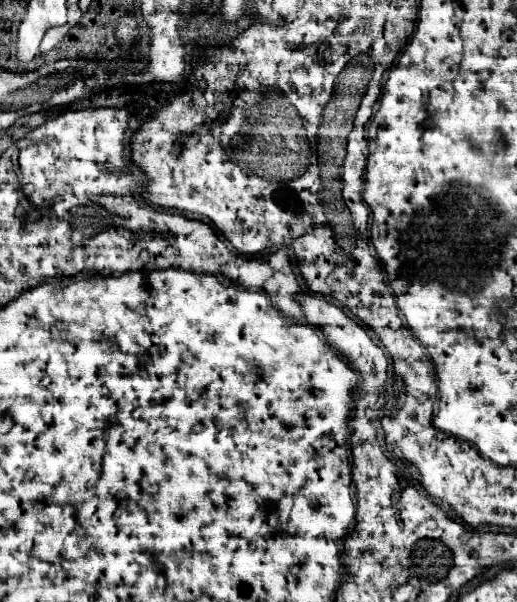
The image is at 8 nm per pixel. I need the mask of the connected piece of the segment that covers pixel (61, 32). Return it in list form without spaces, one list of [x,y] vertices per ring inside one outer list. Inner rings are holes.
[[[65,24],[65,26],[57,26],[57,28],[49,28],[49,32],[45,32],[45,36],[43,36],[43,42],[41,42],[41,46],[39,46],[39,50],[41,52],[49,52],[57,42],[61,42],[61,38],[69,32],[69,24]]]

